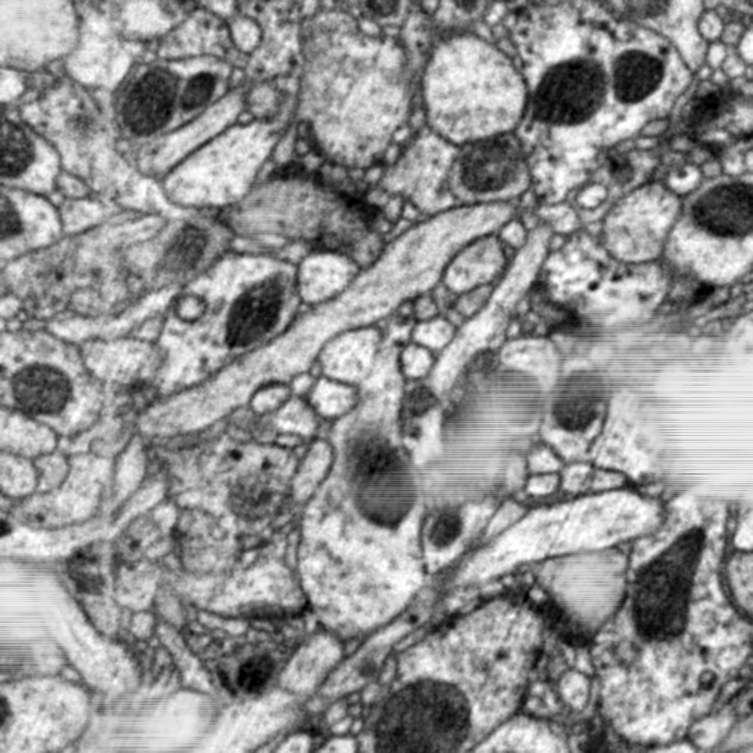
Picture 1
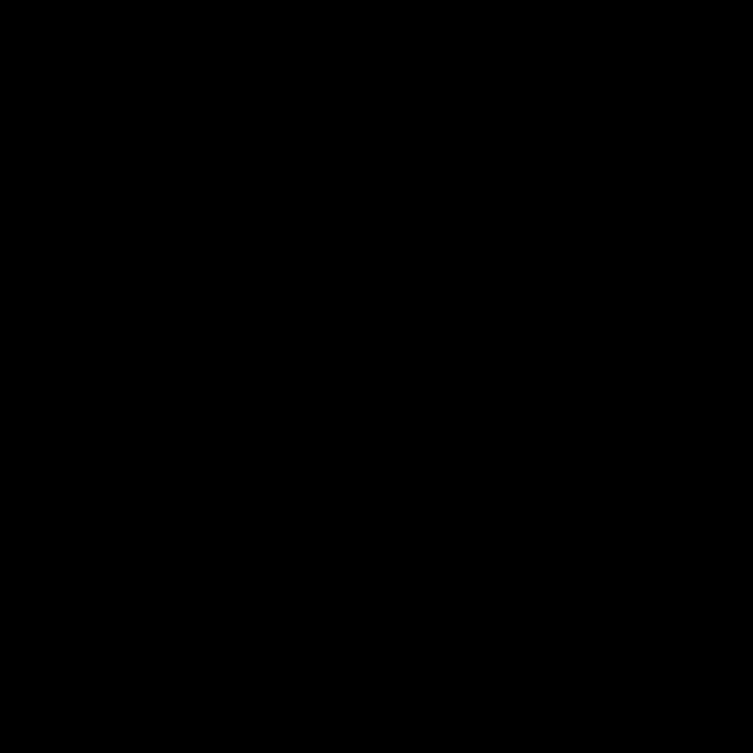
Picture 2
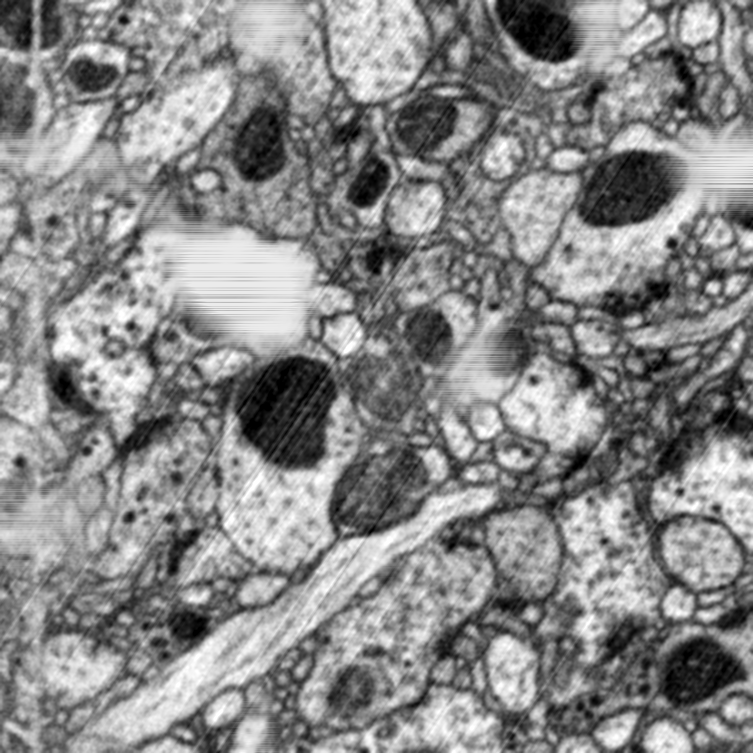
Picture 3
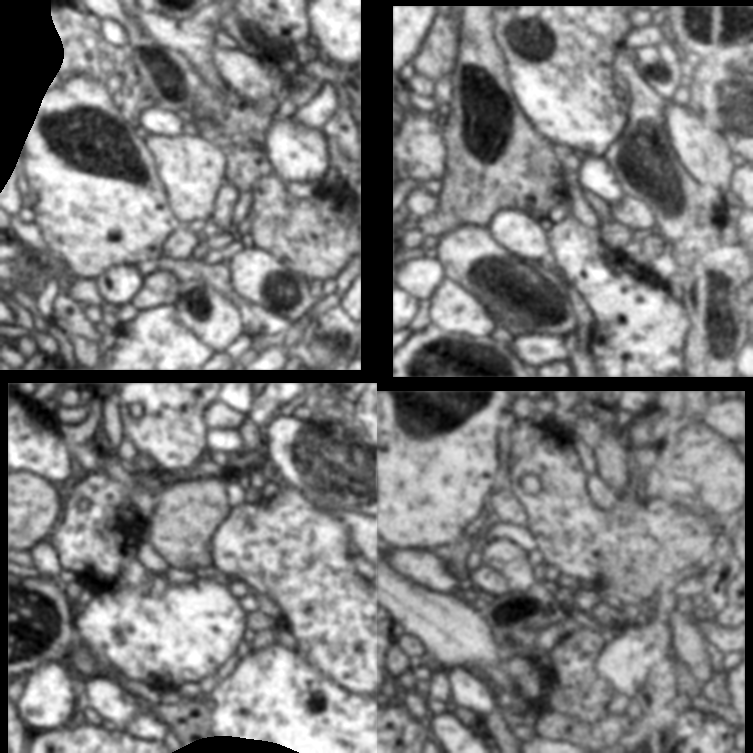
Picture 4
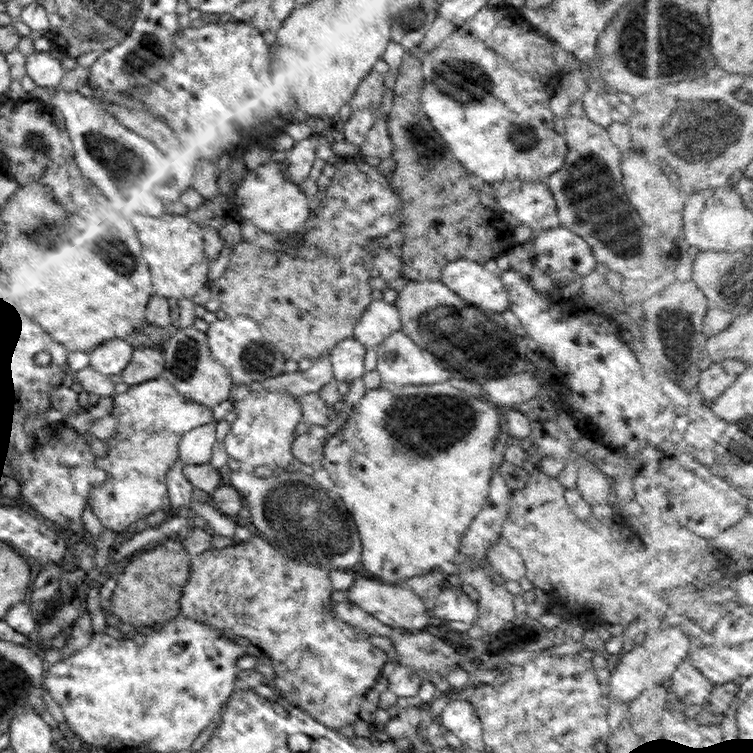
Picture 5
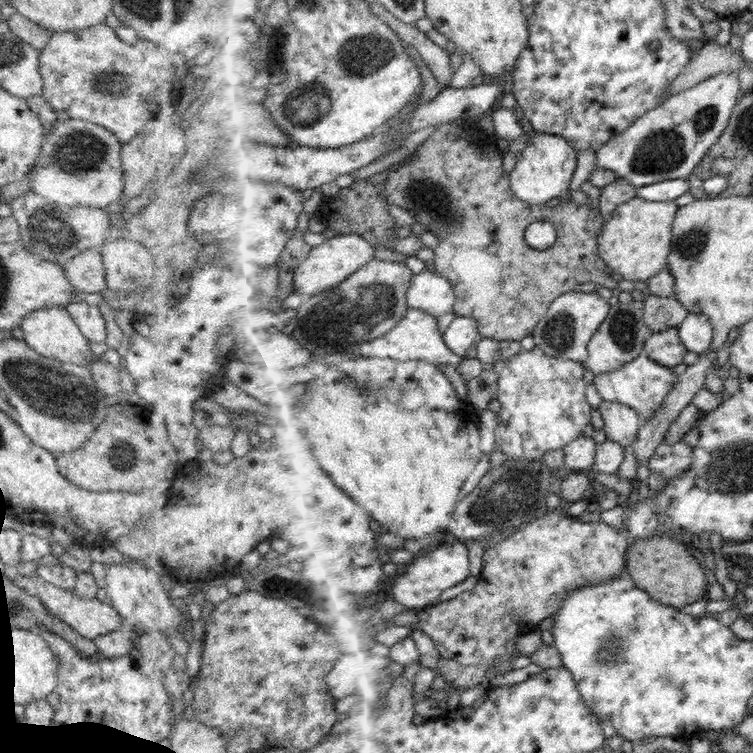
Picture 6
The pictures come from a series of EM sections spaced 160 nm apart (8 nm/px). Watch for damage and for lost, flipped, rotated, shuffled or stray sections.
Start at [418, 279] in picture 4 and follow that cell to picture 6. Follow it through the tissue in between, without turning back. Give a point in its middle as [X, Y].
[428, 291]

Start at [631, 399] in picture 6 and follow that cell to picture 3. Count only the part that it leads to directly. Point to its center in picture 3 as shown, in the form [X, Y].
[555, 403]

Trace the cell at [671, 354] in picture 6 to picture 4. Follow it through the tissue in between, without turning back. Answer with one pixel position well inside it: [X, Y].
[159, 288]

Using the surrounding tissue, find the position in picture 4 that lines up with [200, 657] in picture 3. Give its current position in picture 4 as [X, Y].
[496, 648]

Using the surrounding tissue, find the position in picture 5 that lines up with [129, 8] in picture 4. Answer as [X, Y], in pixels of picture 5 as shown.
[81, 98]

